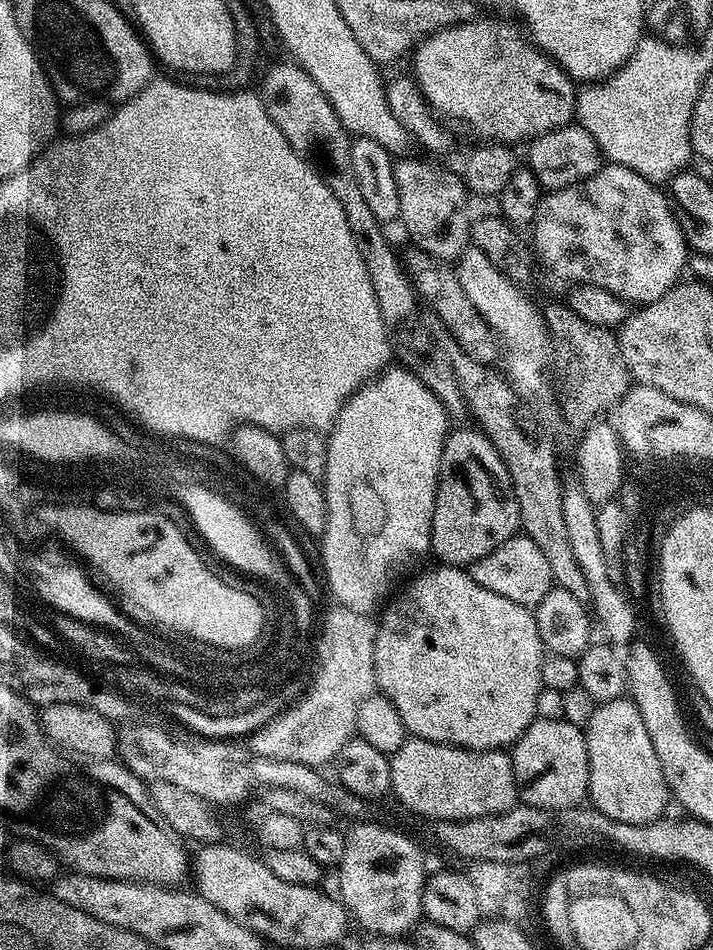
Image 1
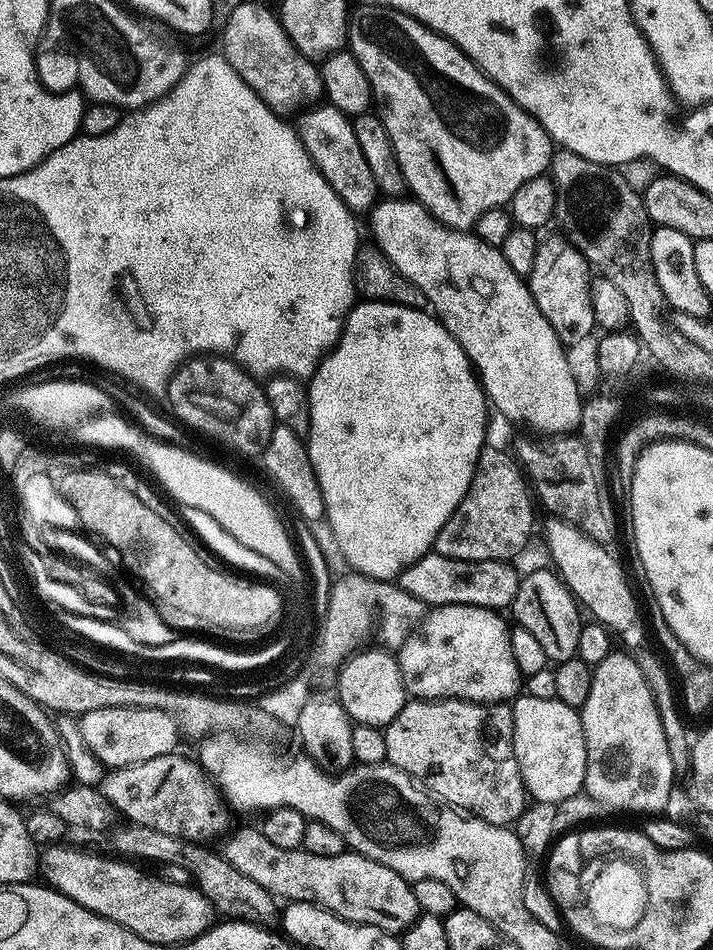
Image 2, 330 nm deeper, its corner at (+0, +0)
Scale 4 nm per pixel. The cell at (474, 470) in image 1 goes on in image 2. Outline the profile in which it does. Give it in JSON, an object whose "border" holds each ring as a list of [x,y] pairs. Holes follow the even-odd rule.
{"border":[[[485,446],[476,463],[470,490],[466,490],[458,510],[442,526],[434,550],[446,558],[459,560],[511,561],[532,536],[532,504],[533,493],[515,455]]]}

